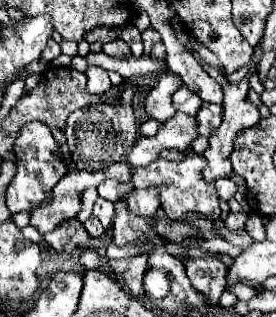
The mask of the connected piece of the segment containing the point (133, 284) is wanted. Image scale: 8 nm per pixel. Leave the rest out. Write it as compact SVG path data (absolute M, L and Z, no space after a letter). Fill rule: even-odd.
M135 256L123 260L108 260L111 265L113 278L133 296L143 294L143 272L147 270L147 258L145 256Z

